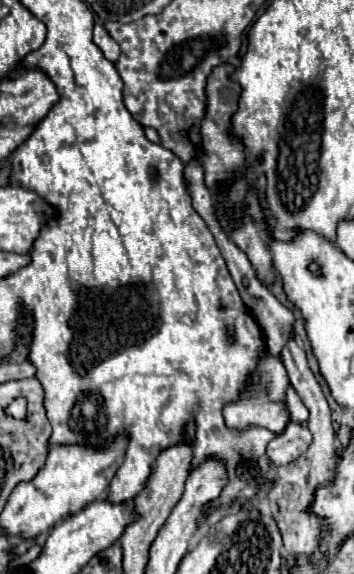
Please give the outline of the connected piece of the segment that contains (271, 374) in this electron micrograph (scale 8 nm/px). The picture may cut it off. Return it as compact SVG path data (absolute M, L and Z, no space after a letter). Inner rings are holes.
M264 350L256 362L256 368L248 374L246 386L240 392L240 396L222 408L226 426L238 432L244 432L250 426L258 426L258 428L268 428L274 434L282 434L284 428L290 424L290 412L284 404L288 386L290 386L290 380L288 380L288 372L282 360L276 360L276 356Z

